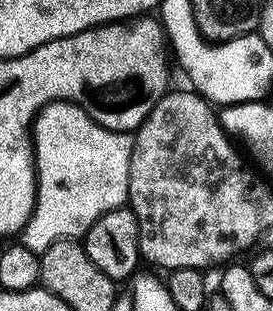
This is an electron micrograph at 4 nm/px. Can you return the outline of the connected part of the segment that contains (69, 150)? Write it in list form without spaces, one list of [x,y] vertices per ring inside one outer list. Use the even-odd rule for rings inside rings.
[[[54,102],[46,107],[34,123],[34,157],[38,163],[38,203],[30,223],[20,235],[21,245],[39,256],[52,244],[85,239],[86,233],[108,212],[121,210],[130,201],[130,165],[134,155],[134,138],[105,130],[81,106]]]

